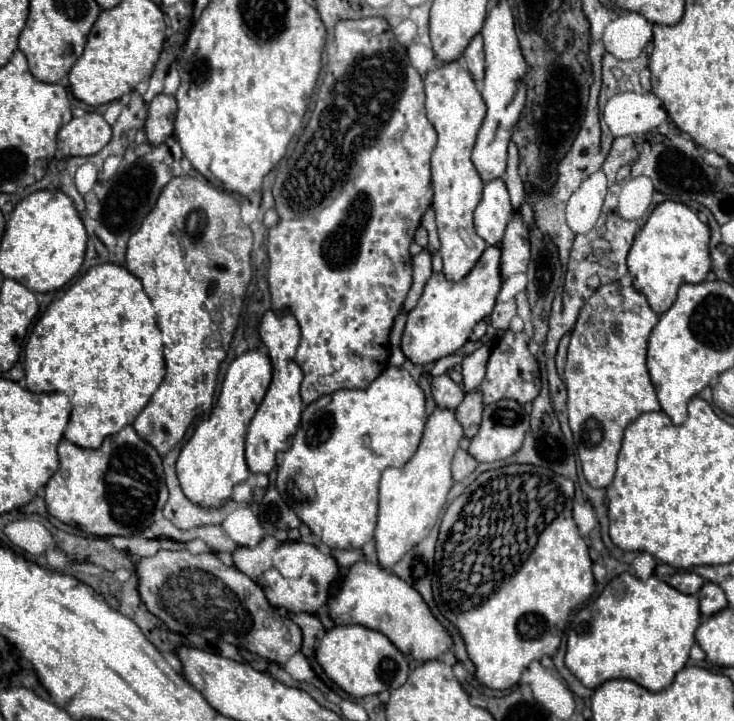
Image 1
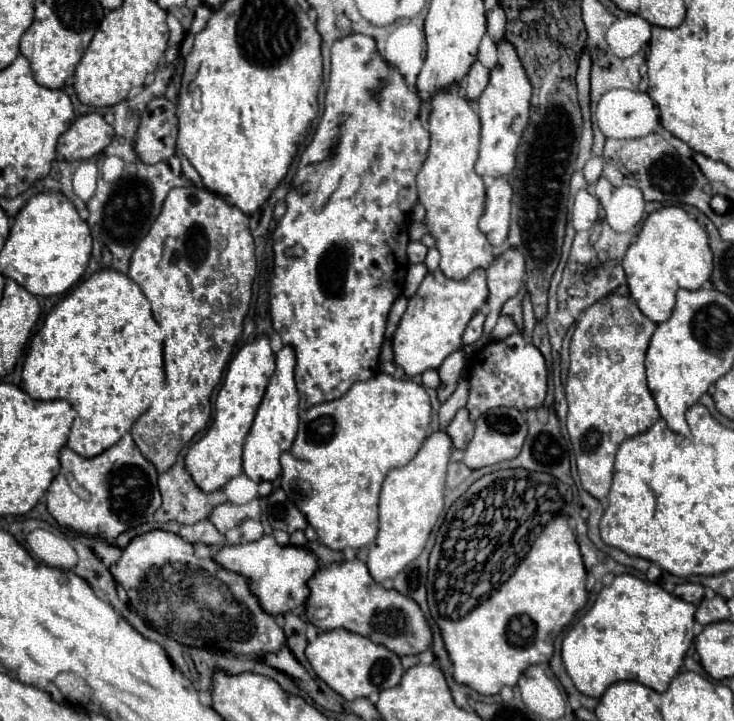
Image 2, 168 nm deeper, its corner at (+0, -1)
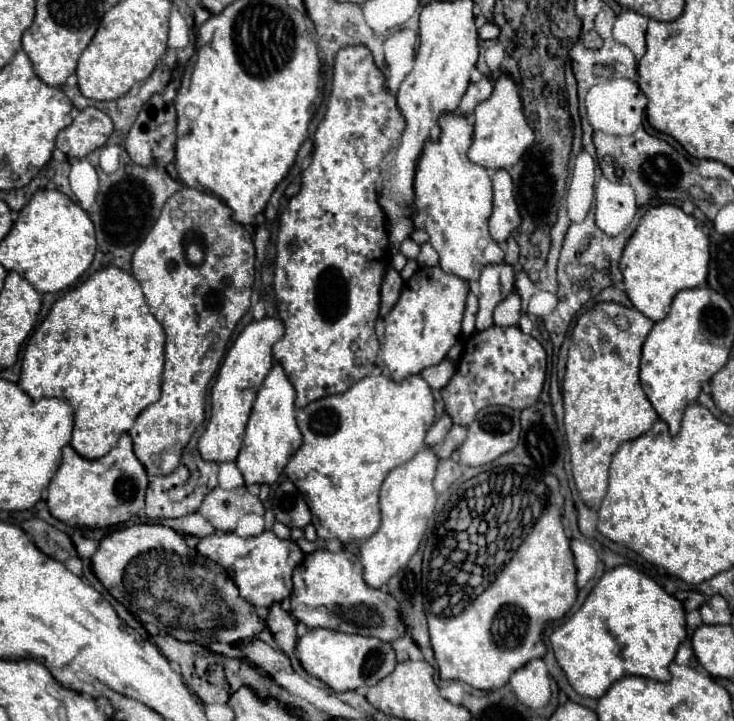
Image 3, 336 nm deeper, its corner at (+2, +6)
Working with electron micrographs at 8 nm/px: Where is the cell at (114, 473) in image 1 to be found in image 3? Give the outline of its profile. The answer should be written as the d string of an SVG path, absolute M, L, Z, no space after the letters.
M125 432L111 452L103 458L87 460L81 458L71 446L63 448L63 462L47 488L49 512L67 526L80 528L107 528L127 522L145 508L147 492L147 472L145 466L133 452L133 440Z

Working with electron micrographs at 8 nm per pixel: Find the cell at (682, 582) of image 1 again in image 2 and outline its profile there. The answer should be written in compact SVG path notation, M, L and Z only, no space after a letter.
M683 583L683 585L677 585L675 591L673 591L677 597L681 597L683 601L689 601L693 605L699 605L699 601L703 599L705 595L705 589L697 583Z

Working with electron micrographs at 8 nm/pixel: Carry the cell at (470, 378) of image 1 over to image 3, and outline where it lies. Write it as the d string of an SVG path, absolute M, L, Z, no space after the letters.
M443 412L443 416L427 430L427 438L425 438L425 444L427 446L435 446L435 444L441 444L443 442L443 436L449 432L449 428L453 426L453 420L447 412Z

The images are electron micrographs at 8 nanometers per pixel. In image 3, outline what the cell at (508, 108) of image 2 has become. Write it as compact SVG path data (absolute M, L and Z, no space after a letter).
M503 72L493 86L493 94L477 104L473 112L473 144L469 148L469 160L493 170L507 170L523 156L523 152L533 144L533 132L527 126L525 114L523 114L523 100L519 96L519 88L507 72Z

